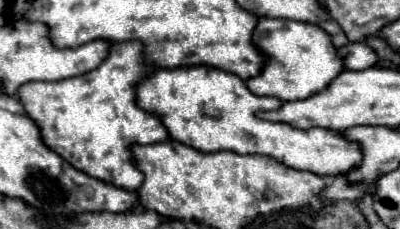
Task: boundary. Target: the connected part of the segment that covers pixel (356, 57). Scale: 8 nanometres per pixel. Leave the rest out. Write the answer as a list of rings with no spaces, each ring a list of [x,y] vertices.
[[[347,43],[345,47],[339,47],[337,53],[343,59],[345,69],[367,69],[377,63],[377,55],[365,43]]]

